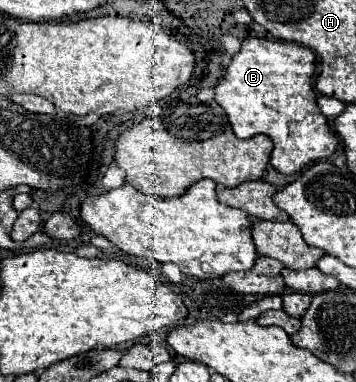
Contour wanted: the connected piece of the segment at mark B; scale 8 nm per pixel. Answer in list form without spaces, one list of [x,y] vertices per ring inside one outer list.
[[[246,37],[214,89],[216,103],[226,111],[234,135],[240,139],[258,133],[268,135],[274,143],[270,163],[286,175],[298,173],[316,159],[330,157],[338,145],[328,119],[316,105],[316,91],[312,87],[314,61],[312,51],[298,43]]]

